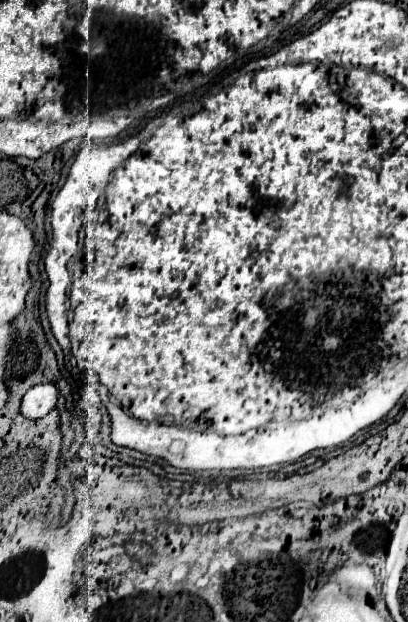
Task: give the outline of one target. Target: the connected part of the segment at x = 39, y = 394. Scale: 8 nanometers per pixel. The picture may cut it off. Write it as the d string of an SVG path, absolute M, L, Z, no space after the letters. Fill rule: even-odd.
M44 383L38 387L32 387L30 391L26 391L26 395L22 397L22 415L28 419L40 419L44 415L48 415L56 403L58 403L58 387L52 383Z

